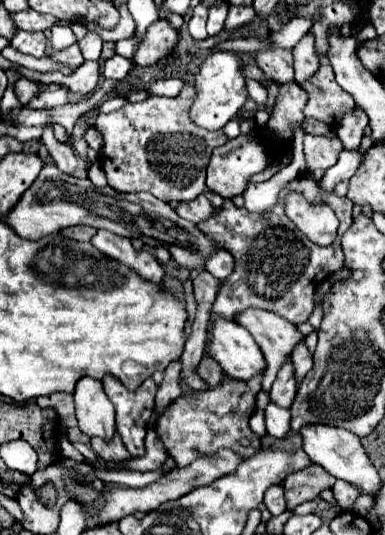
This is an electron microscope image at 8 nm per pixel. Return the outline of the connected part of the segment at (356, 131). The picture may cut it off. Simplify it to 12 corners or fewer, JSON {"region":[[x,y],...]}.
{"region":[[363,110],[337,126],[343,150],[357,150],[369,124]]}

